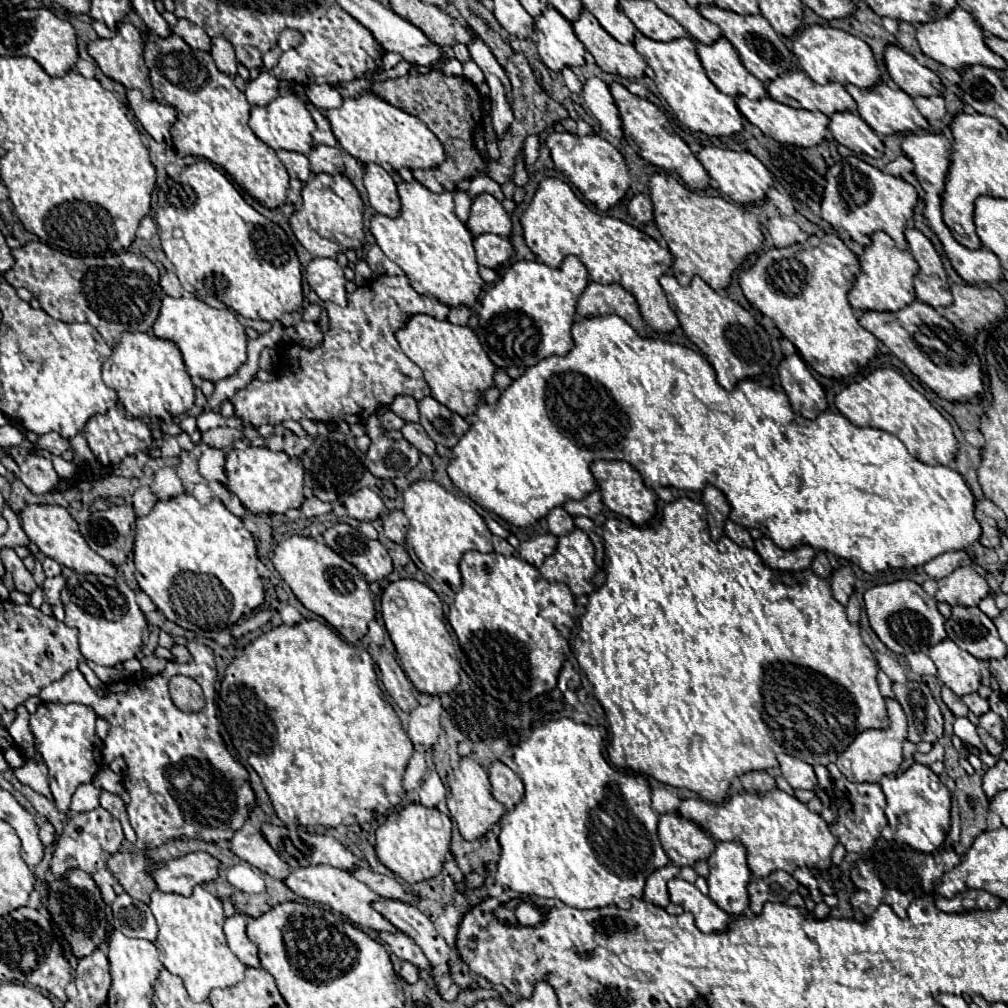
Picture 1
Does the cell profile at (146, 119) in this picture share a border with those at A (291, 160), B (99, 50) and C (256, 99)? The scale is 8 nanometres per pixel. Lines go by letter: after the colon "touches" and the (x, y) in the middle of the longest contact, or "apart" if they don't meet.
A: apart
B: touches (142, 93)
C: apart

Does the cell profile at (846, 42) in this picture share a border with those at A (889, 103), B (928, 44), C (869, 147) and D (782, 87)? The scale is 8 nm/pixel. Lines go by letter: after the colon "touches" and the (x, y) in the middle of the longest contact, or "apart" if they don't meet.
A: touches (863, 87)
B: apart
C: apart
D: touches (821, 83)

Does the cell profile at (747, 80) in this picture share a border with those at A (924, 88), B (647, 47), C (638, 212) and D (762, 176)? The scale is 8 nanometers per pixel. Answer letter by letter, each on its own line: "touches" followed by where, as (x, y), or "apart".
A: apart
B: touches (708, 76)
C: apart
D: apart

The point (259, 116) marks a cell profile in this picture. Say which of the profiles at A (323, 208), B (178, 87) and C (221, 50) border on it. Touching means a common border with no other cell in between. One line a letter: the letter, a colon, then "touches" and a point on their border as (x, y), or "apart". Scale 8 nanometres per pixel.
A: apart
B: touches (256, 134)
C: apart

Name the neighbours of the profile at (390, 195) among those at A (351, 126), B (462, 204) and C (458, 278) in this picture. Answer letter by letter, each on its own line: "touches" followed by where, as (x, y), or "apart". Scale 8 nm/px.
A: touches (379, 165)
B: apart
C: touches (400, 206)

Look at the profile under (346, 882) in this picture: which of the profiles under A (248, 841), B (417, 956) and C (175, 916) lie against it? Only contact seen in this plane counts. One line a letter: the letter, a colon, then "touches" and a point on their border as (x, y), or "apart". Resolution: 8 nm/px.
A: touches (288, 873)
B: touches (388, 930)
C: apart

